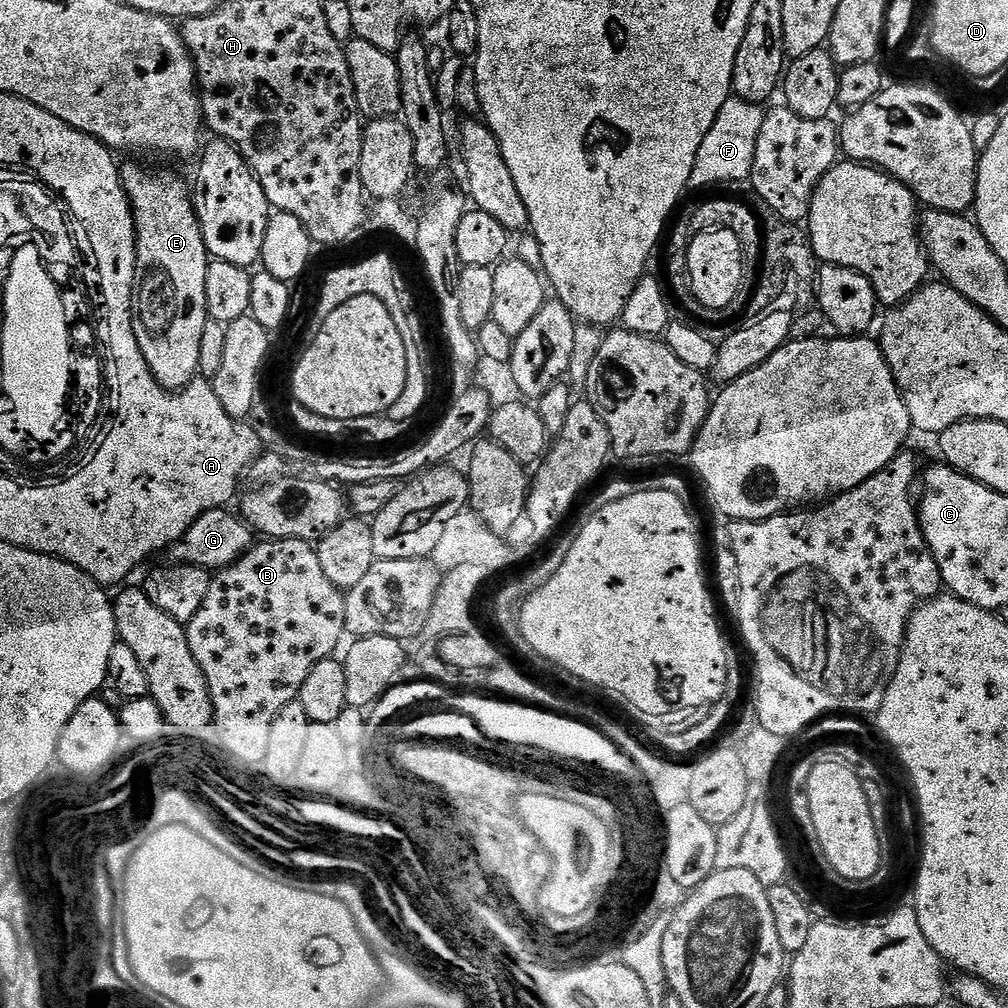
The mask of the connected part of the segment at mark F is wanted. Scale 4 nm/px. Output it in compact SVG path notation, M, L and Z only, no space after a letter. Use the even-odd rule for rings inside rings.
M729 98L718 110L710 134L698 146L698 158L694 158L694 170L690 174L690 185L695 188L708 188L711 184L728 184L731 180L747 181L754 166L754 146L758 146L758 130L762 130L765 109L749 100Z

